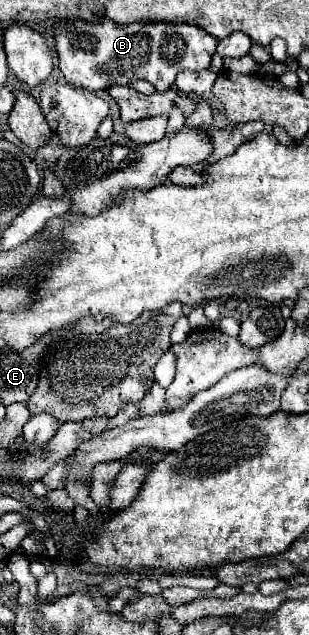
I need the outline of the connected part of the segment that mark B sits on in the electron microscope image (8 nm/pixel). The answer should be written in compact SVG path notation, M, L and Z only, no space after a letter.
M62 21L56 23L56 29L56 49L62 75L68 83L88 91L130 85L134 79L150 81L156 89L170 89L178 73L208 69L218 43L200 27L174 23L118 25L104 21L92 25L86 21Z

